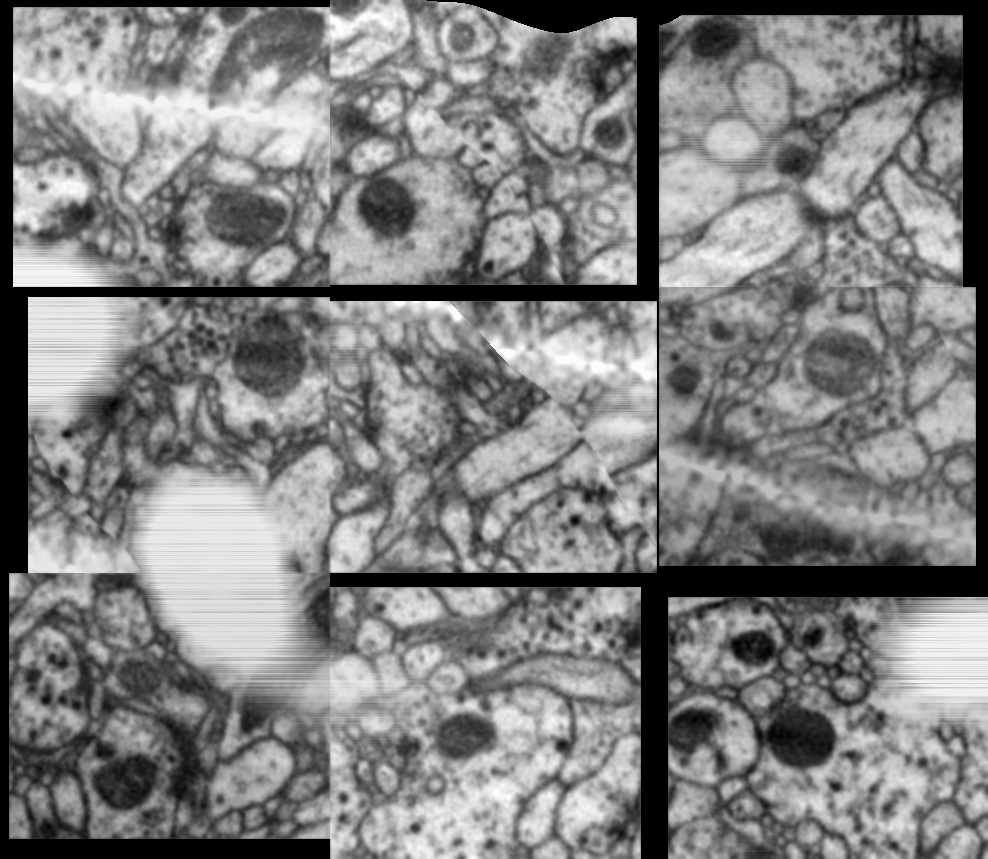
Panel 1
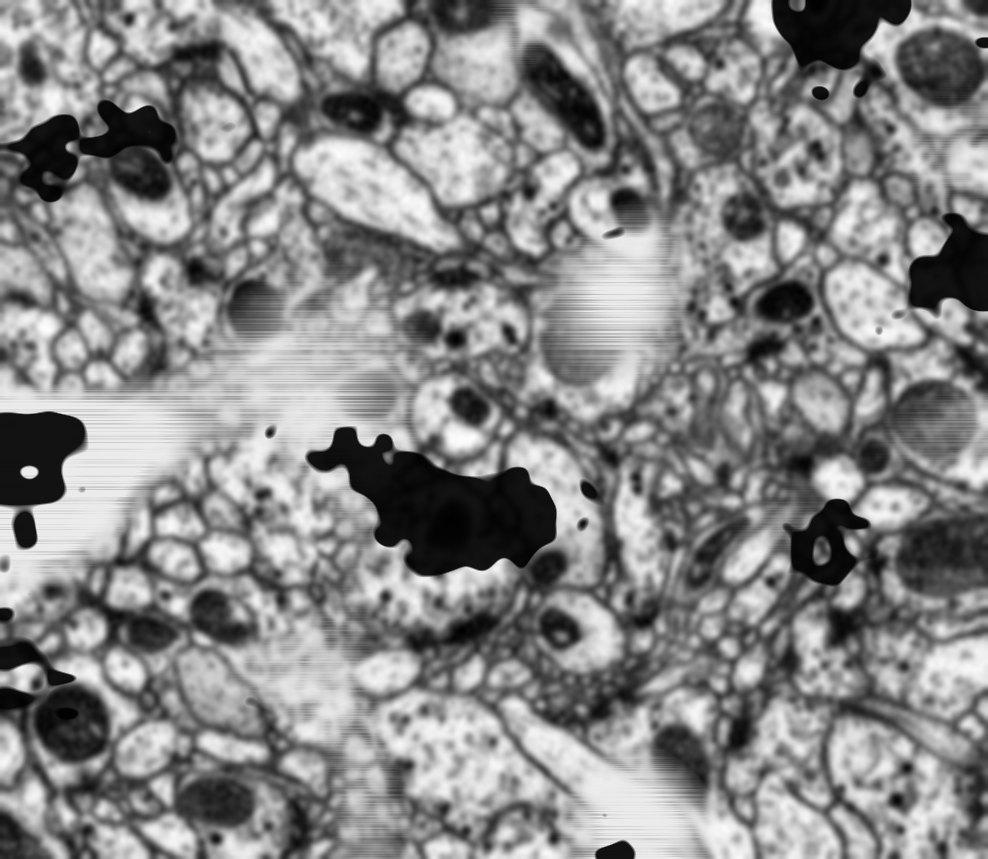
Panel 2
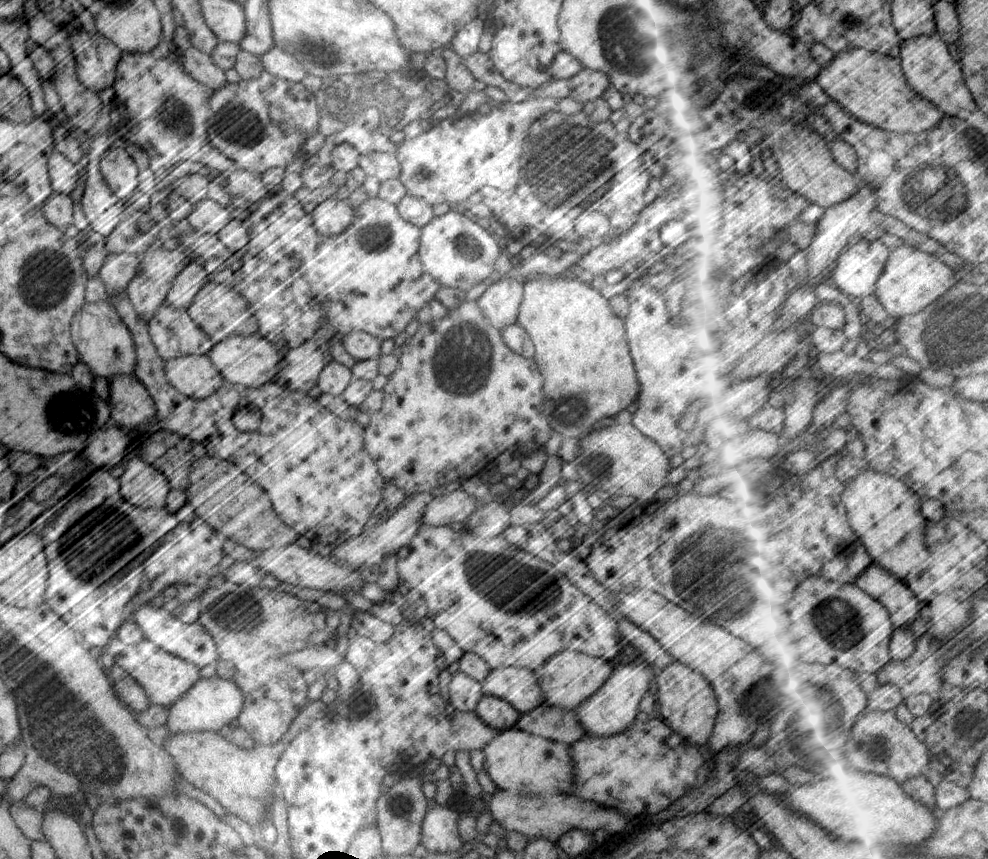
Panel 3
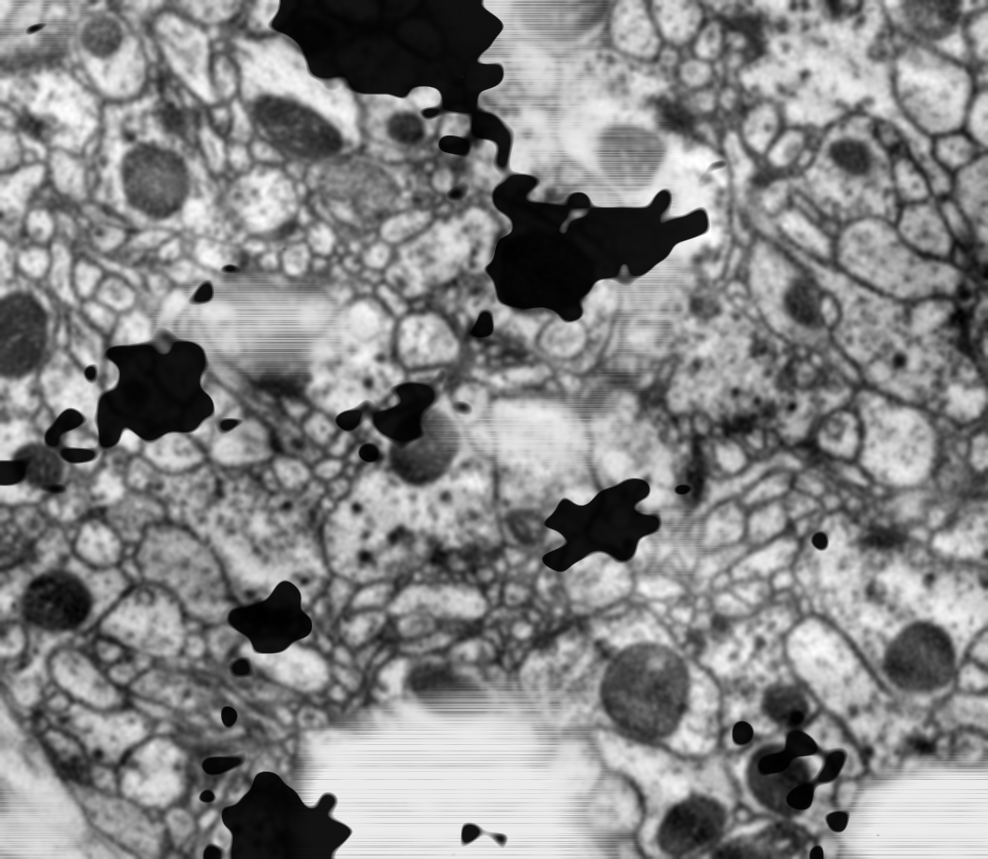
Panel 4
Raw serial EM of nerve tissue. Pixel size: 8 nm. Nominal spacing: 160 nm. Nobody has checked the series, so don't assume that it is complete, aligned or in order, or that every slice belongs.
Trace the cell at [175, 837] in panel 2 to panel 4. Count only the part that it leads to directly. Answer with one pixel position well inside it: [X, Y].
[74, 673]

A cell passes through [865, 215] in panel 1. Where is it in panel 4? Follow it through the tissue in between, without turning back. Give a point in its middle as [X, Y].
[185, 45]

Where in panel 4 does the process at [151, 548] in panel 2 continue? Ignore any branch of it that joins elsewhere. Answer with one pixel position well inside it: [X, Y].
[170, 449]

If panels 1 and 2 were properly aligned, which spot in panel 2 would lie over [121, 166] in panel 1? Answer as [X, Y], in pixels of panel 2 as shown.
[359, 761]

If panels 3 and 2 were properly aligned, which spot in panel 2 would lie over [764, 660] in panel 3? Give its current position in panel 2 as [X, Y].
[717, 847]

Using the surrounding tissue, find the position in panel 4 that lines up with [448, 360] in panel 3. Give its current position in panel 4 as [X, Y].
[409, 455]

